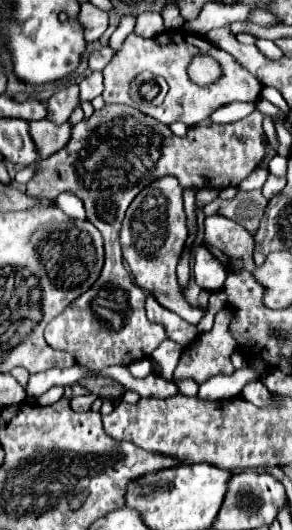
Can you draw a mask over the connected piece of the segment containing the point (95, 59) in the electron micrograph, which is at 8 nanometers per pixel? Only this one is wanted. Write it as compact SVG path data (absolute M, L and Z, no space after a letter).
M103 46L101 50L97 52L91 52L89 54L89 70L103 70L107 64L109 64L109 58L113 56L115 52L109 48L109 46Z

